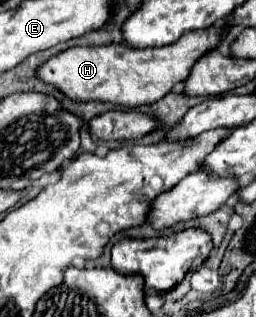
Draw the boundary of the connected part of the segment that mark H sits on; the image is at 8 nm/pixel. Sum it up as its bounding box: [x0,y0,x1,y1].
[36,27,224,109]

